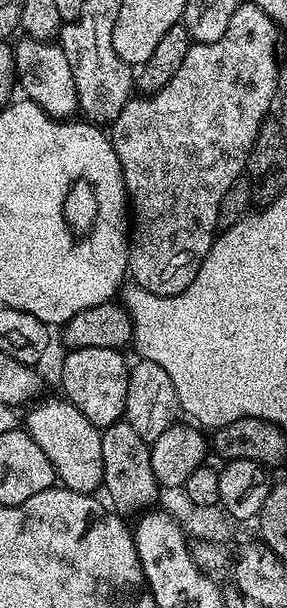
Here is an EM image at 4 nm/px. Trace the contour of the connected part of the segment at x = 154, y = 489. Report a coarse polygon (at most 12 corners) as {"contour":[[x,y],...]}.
{"contour":[[125,421],[102,428],[102,490],[116,512],[161,494],[151,448]]}

